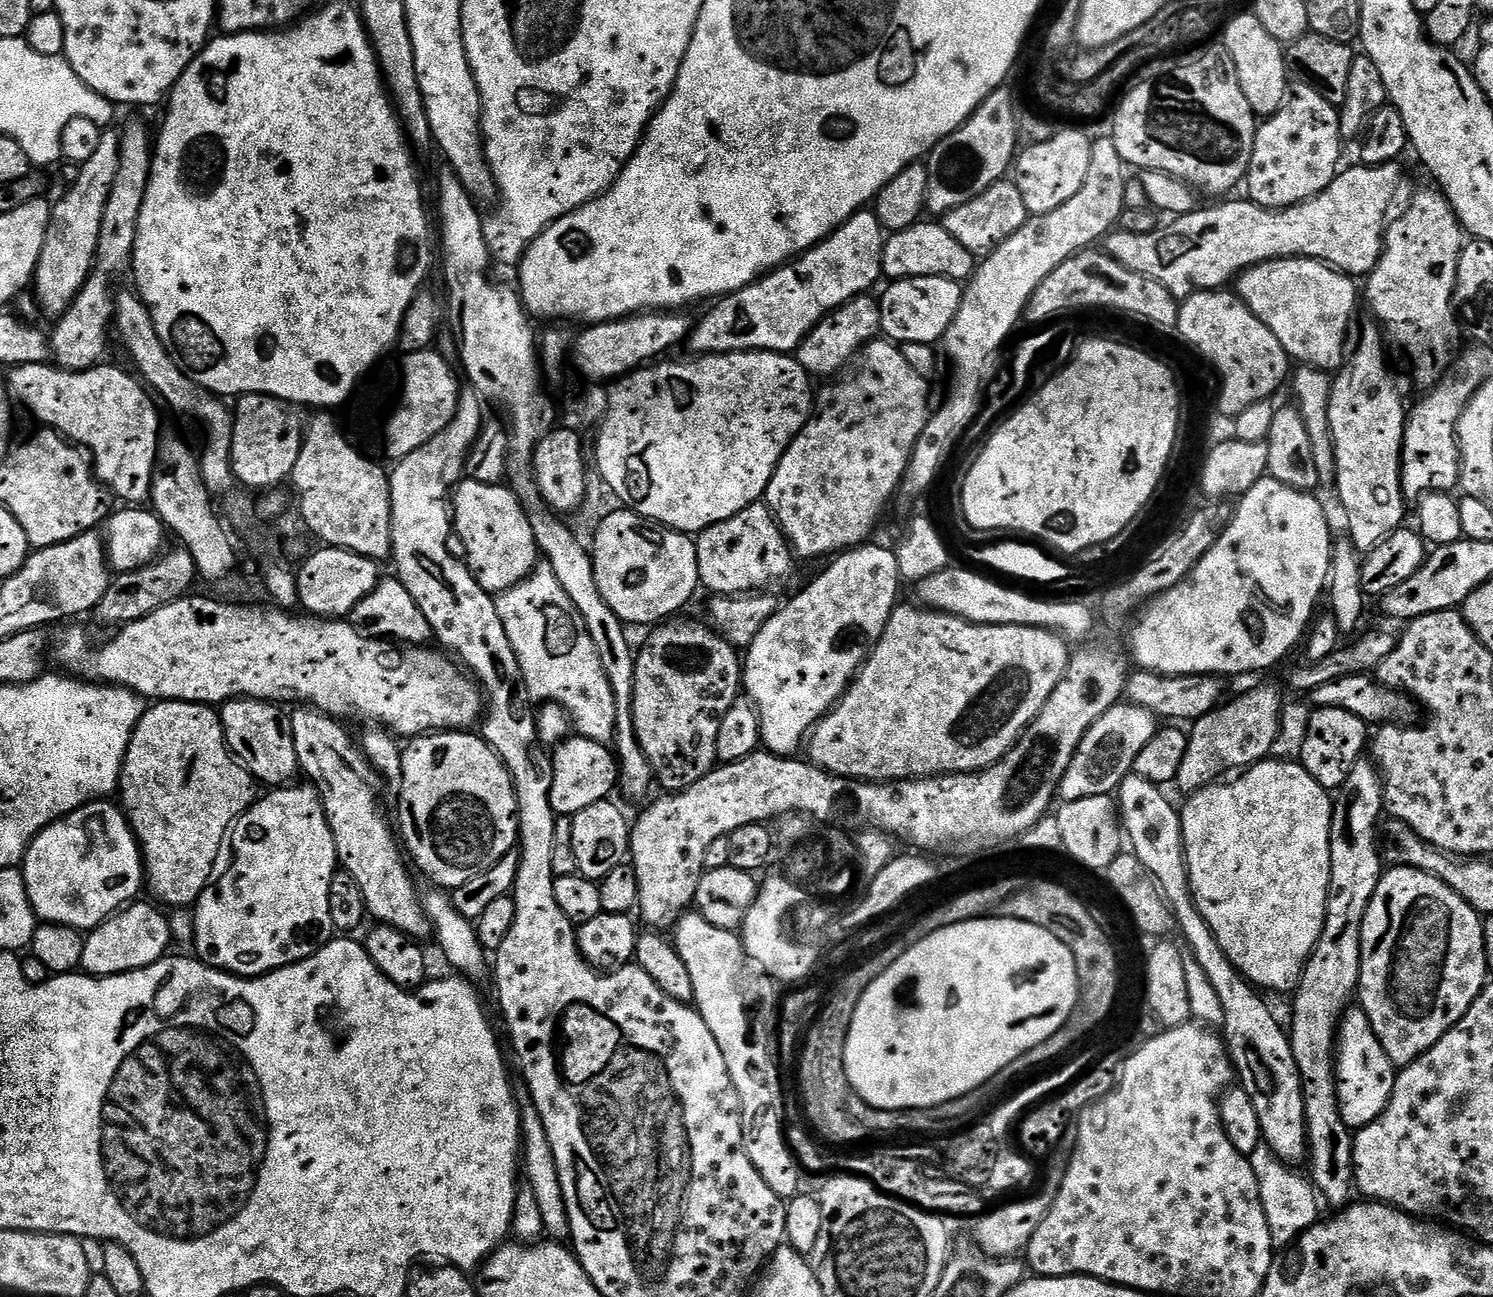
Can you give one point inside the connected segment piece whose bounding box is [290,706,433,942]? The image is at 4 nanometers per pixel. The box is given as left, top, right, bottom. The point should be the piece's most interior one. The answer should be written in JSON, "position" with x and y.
{"position":[349,787]}

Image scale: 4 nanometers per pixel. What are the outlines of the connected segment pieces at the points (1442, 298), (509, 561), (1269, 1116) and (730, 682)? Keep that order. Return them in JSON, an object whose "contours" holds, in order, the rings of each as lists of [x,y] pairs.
{"contours":[[[[1435,187],[1432,188],[1424,188],[1421,192],[1414,193],[1408,209],[1393,224],[1391,221],[1387,225],[1380,261],[1366,277],[1368,308],[1376,315],[1375,323],[1383,329],[1391,343],[1393,340],[1412,359],[1412,376],[1424,390],[1432,389],[1440,381],[1440,377],[1453,363],[1454,353],[1457,351],[1456,335],[1459,334],[1460,328],[1456,325],[1458,309],[1454,297],[1460,251],[1466,243],[1460,220],[1456,216],[1456,211],[1452,209],[1452,203],[1445,198],[1443,192]]],[[[461,479],[454,489],[454,531],[466,542],[466,563],[482,590],[493,594],[510,590],[538,567],[534,530],[511,487]]],[[[1135,774],[1128,775],[1120,784],[1118,789],[1118,816],[1122,821],[1123,831],[1126,833],[1127,843],[1132,843],[1131,851],[1154,874],[1158,886],[1164,891],[1166,902],[1176,919],[1176,927],[1182,940],[1189,943],[1194,950],[1194,958],[1198,965],[1202,966],[1202,971],[1209,979],[1209,984],[1214,988],[1219,1001],[1222,1004],[1222,1013],[1225,1014],[1222,1025],[1222,1039],[1228,1049],[1228,1056],[1232,1059],[1232,1066],[1235,1075],[1238,1077],[1239,1087],[1250,1094],[1254,1102],[1254,1111],[1258,1113],[1258,1123],[1262,1126],[1264,1135],[1263,1143],[1283,1164],[1300,1166],[1308,1160],[1308,1131],[1306,1130],[1306,1110],[1304,1109],[1304,1095],[1302,1086],[1304,1083],[1300,1080],[1300,1071],[1298,1062],[1294,1058],[1292,1041],[1289,1033],[1282,1025],[1276,1021],[1276,1016],[1272,1013],[1272,1008],[1263,1000],[1261,993],[1253,985],[1249,984],[1248,979],[1233,966],[1230,958],[1226,958],[1226,950],[1218,946],[1218,938],[1214,938],[1214,930],[1202,918],[1198,910],[1195,898],[1192,897],[1192,887],[1188,877],[1188,863],[1184,857],[1184,835],[1180,825],[1180,813],[1177,805],[1172,805],[1164,797],[1165,789],[1154,782],[1146,782],[1146,778]]],[[[679,620],[653,627],[649,631],[652,633],[648,636],[648,645],[635,653],[634,730],[655,779],[659,787],[660,784],[664,787],[665,793],[686,790],[717,767],[718,726],[722,726],[726,710],[734,706],[742,692],[742,656],[736,647],[707,623],[691,624],[688,620]]]]}

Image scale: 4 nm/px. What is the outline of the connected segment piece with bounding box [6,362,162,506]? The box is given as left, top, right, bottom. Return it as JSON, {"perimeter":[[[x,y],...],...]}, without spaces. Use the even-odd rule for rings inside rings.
{"perimeter":[[[52,362],[18,364],[9,371],[12,373],[9,374],[6,384],[11,395],[17,401],[20,399],[44,423],[41,425],[60,433],[73,445],[90,453],[96,479],[115,499],[117,496],[118,499],[124,500],[120,502],[125,505],[140,506],[152,495],[152,477],[156,474],[156,455],[160,449],[162,435],[160,412],[156,409],[157,401],[153,393],[131,371],[123,372],[108,363],[101,362],[85,372],[67,372]]]}

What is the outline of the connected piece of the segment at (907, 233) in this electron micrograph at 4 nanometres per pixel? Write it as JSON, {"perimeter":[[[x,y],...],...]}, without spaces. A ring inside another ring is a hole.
{"perimeter":[[[921,222],[901,232],[893,232],[885,239],[882,266],[884,276],[889,281],[923,276],[941,276],[957,282],[964,282],[971,277],[978,267],[978,258],[954,234],[945,230],[943,223]]]}

